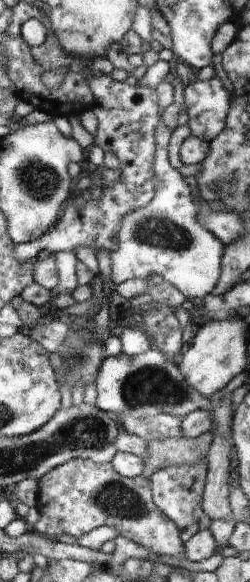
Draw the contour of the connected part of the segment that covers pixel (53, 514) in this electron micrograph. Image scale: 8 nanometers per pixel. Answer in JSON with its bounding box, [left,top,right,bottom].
[34,459,185,558]

